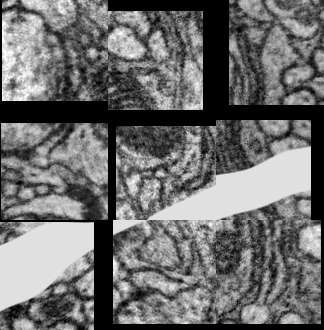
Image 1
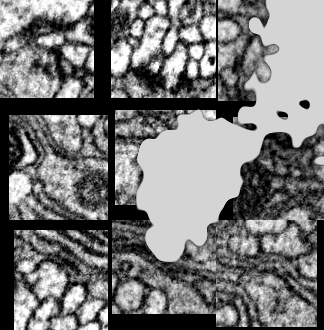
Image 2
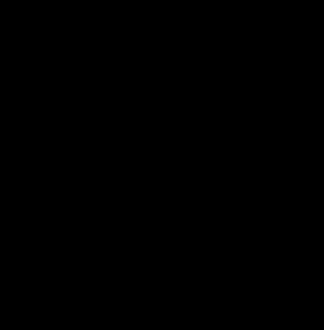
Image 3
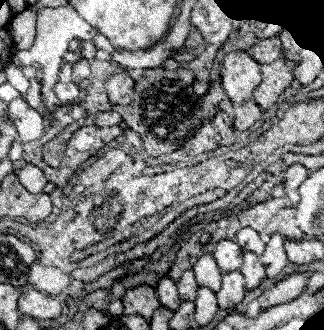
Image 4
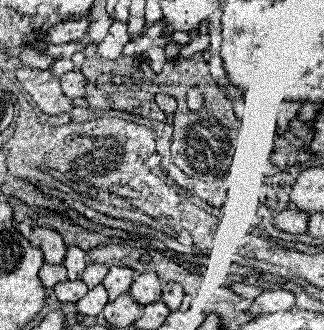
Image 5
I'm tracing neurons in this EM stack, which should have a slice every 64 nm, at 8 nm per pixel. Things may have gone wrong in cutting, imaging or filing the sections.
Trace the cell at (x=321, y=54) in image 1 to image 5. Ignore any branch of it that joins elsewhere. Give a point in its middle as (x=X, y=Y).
(x=179, y=323)

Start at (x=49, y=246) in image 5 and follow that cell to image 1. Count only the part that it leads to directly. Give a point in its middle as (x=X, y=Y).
(x=316, y=241)

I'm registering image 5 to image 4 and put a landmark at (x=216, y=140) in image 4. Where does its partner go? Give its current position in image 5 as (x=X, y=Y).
(x=220, y=207)

